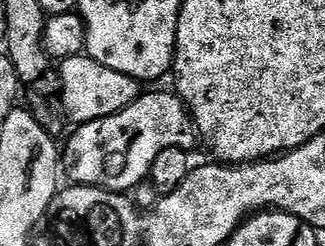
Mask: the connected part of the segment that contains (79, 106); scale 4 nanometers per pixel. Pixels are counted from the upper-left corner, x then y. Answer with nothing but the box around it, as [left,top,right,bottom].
[58,56,142,124]

